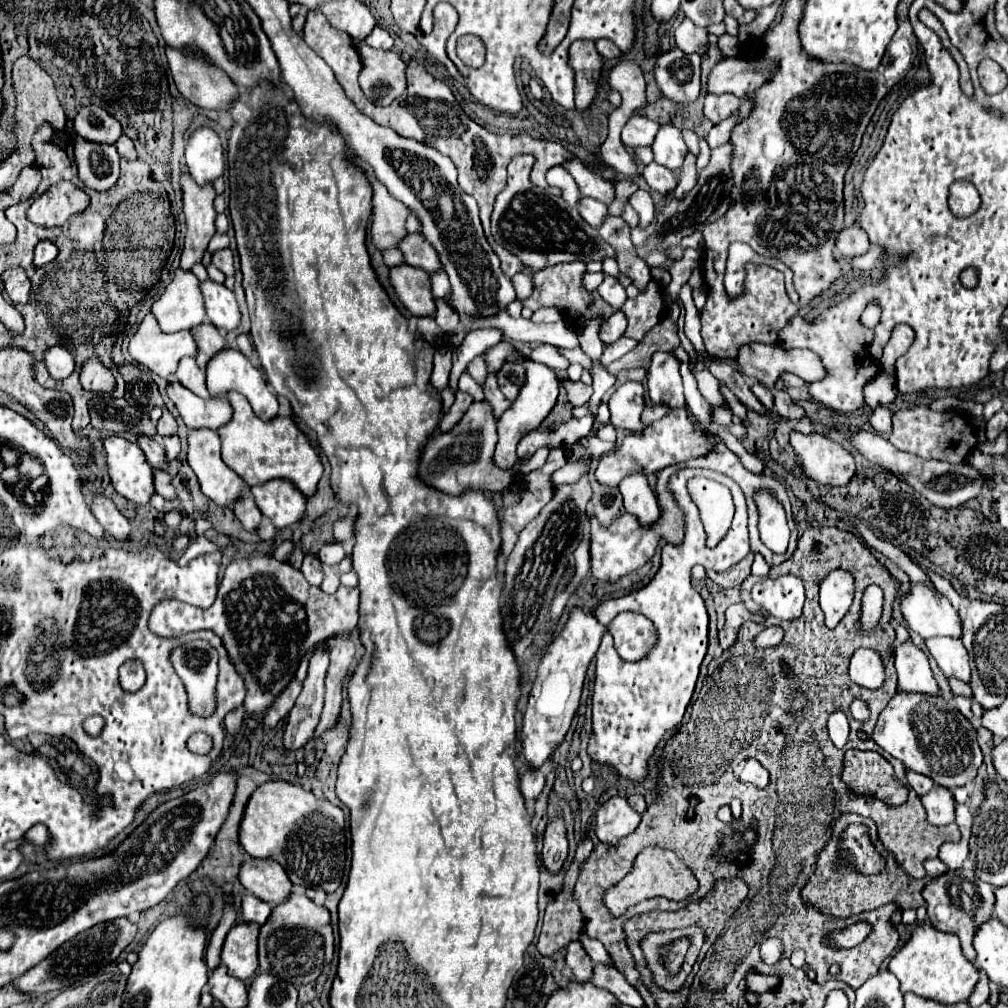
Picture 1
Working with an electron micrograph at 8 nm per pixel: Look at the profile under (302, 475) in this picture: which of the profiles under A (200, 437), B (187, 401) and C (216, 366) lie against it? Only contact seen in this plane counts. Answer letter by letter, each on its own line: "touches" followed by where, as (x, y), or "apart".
A: touches (227, 464)
B: touches (232, 413)
C: touches (251, 407)

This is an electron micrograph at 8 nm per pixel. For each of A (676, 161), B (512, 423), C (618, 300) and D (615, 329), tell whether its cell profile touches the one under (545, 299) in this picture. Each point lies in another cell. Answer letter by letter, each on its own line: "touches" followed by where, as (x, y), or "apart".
A: apart
B: apart
C: touches (605, 300)
D: touches (607, 319)

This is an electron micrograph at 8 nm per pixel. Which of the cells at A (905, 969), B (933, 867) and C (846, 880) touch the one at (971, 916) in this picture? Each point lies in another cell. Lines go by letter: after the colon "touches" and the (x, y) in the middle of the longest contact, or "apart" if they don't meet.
A: touches (954, 935)
B: touches (938, 875)
C: touches (921, 892)

